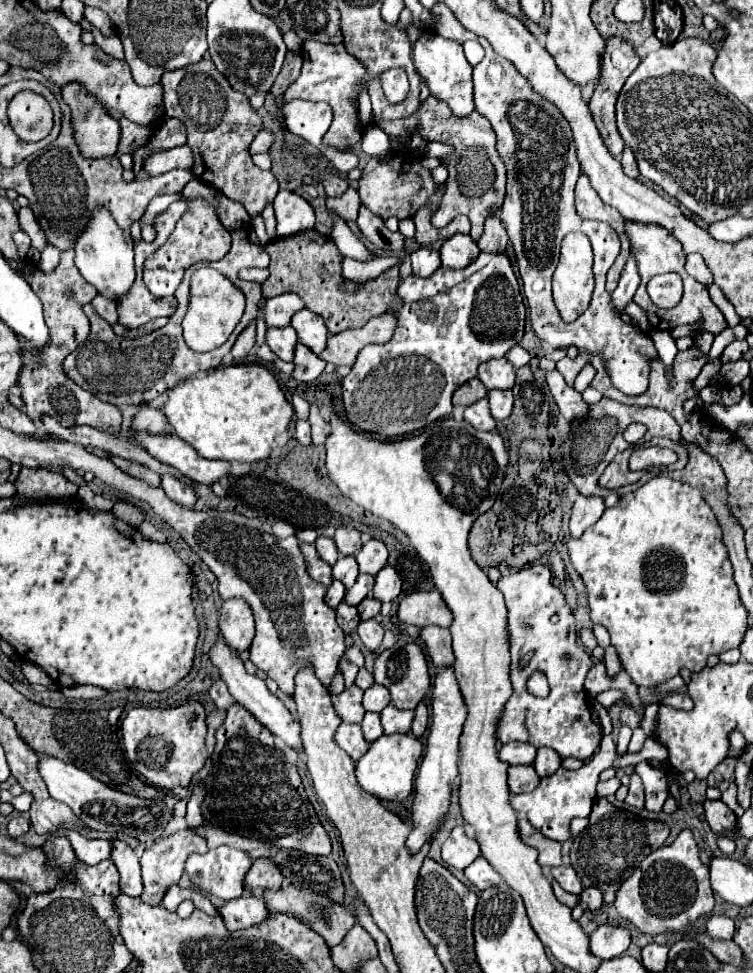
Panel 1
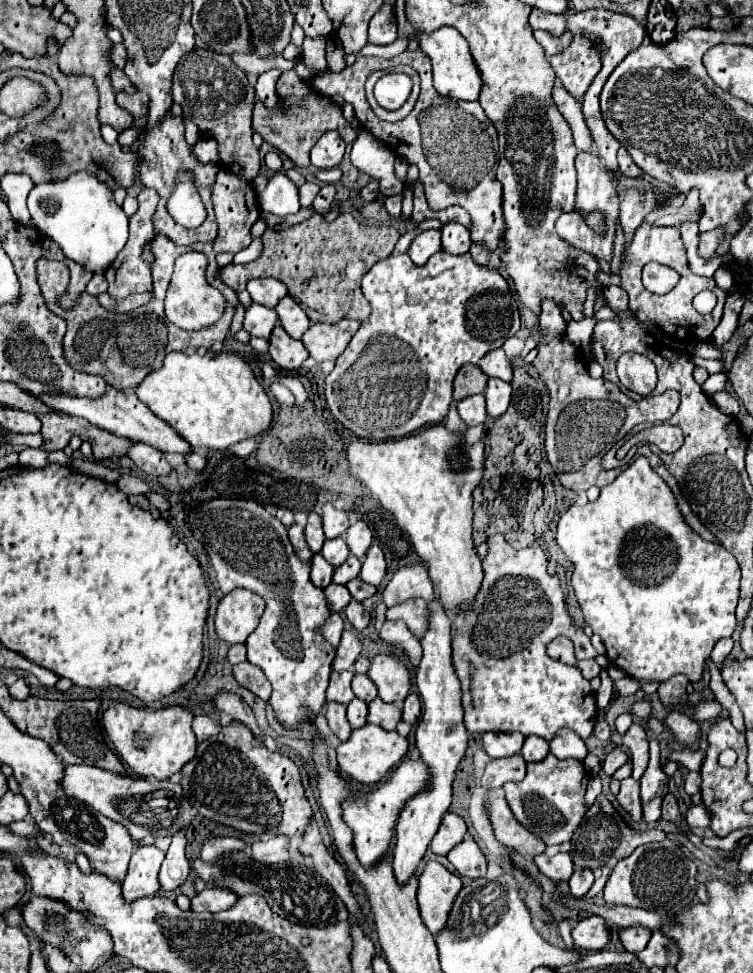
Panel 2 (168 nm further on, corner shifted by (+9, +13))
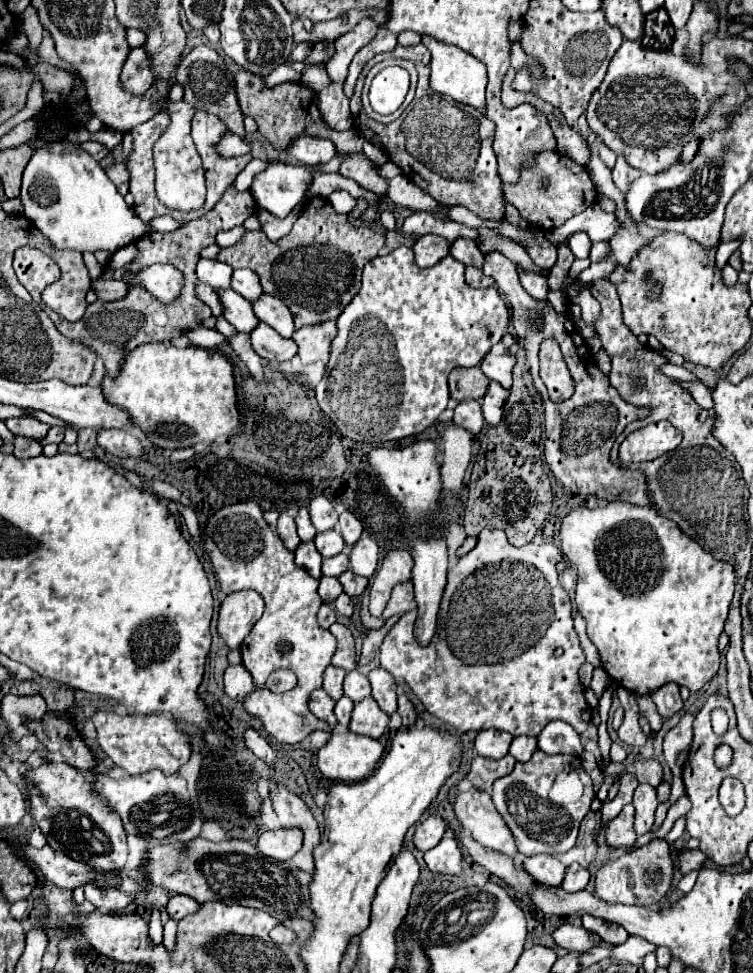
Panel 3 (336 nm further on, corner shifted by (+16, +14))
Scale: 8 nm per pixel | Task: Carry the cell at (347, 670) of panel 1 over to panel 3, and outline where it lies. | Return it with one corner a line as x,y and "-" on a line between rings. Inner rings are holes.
324,603
324,605
320,607
320,611
318,611
318,625
320,625
320,627
324,627
324,629
328,629
334,621
336,621
334,611

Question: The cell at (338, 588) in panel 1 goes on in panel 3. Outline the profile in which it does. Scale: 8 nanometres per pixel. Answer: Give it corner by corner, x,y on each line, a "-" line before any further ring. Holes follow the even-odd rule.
314,541
300,543
300,545
296,547
294,555
296,555
296,565
300,565
302,569
306,569
314,579
320,579
320,577
322,577
322,571
320,571
322,555
318,553

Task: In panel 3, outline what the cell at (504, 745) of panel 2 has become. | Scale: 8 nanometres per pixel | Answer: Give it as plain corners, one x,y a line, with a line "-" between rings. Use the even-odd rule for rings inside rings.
486,729
486,731
480,731
476,735
474,749
482,757
500,759
500,757
504,757
508,753
510,741
512,741
512,735
510,733
498,731
498,729

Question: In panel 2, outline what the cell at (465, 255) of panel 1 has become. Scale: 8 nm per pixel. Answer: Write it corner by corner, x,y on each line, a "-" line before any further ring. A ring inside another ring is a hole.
447,222
441,228
441,246
449,254
465,254
469,252
471,238
469,230
457,222

